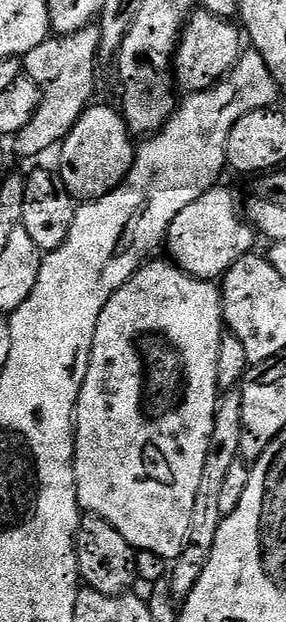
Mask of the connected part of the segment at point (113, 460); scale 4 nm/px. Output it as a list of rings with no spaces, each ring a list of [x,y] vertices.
[[[148,261],[121,289],[109,297],[101,317],[97,321],[97,333],[93,337],[93,349],[83,389],[79,394],[79,406],[75,413],[75,484],[80,508],[88,516],[104,519],[129,541],[136,552],[157,551],[164,559],[174,561],[187,547],[187,538],[193,521],[193,505],[197,501],[197,485],[201,485],[201,469],[205,469],[205,453],[209,453],[209,437],[213,437],[215,411],[219,407],[221,388],[217,375],[217,359],[221,353],[221,341],[225,334],[223,321],[223,296],[214,282],[198,279],[170,261]]]

